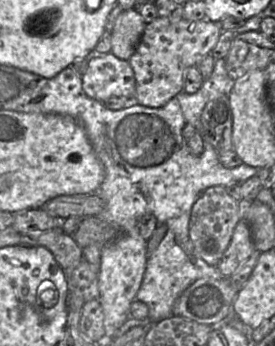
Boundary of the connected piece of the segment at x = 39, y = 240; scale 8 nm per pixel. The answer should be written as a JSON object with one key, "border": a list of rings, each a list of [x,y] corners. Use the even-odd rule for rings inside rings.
{"border":[[[60,227],[47,231],[34,231],[22,234],[21,245],[43,246],[52,252],[57,263],[64,271],[74,269],[82,258],[82,250],[75,240]]]}

